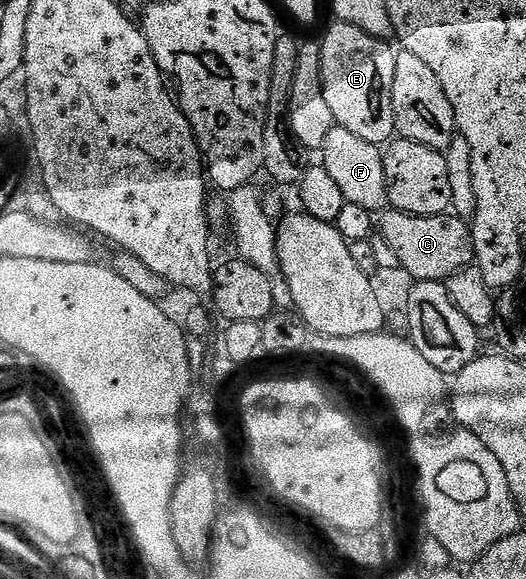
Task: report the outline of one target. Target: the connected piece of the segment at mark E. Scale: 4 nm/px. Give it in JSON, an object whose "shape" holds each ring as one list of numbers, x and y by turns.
{"shape":[[334,22,332,26,325,39,320,40,320,45,323,93,327,97,327,105,331,108,334,124,363,137,363,141,371,141,378,145,388,144,395,135,391,89,395,85,397,51,389,48,390,44,386,40,371,37,346,23]]}

